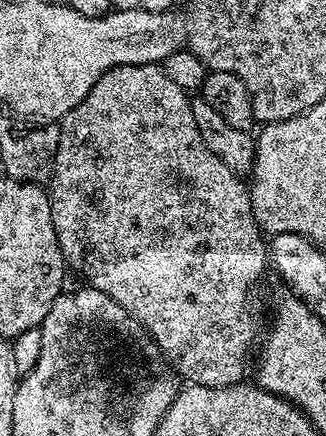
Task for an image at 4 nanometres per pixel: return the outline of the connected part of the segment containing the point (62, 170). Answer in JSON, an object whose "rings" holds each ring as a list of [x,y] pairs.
{"rings":[[[159,65],[113,67],[101,75],[101,79],[93,83],[89,95],[85,95],[85,99],[81,99],[81,103],[77,103],[77,107],[58,122],[59,142],[49,182],[49,196],[53,227],[57,231],[57,243],[63,252],[64,262],[70,268],[72,265],[77,269],[90,288],[109,295],[113,303],[123,308],[155,340],[159,352],[184,382],[216,389],[240,384],[246,378],[243,377],[246,373],[248,376],[261,337],[259,317],[251,306],[251,292],[262,279],[263,268],[268,268],[269,245],[251,210],[250,188],[240,174],[229,171],[229,167],[225,167],[225,163],[221,163],[221,159],[217,159],[217,155],[205,147],[205,139],[201,139],[201,131],[197,131],[197,122],[193,120],[191,102],[188,90],[177,87],[177,83],[173,83],[173,79],[169,79],[169,75],[165,75]]]}

